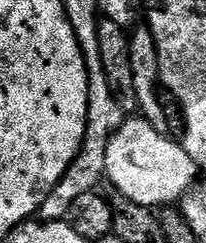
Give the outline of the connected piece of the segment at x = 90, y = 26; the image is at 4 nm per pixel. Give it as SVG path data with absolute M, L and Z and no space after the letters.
M75 16L71 20L71 27L74 29L83 58L86 60L87 79L89 80L86 134L83 137L79 155L73 160L73 164L69 164L69 168L65 172L65 176L61 176L57 188L53 188L53 192L49 192L45 204L41 204L38 217L45 222L64 221L70 215L73 204L77 204L79 197L85 196L85 192L95 190L98 182L104 181L107 173L105 153L108 151L108 142L127 118L126 111L115 98L115 94L108 84L108 76L106 76L104 65L101 62L98 21L87 17L91 16Z

